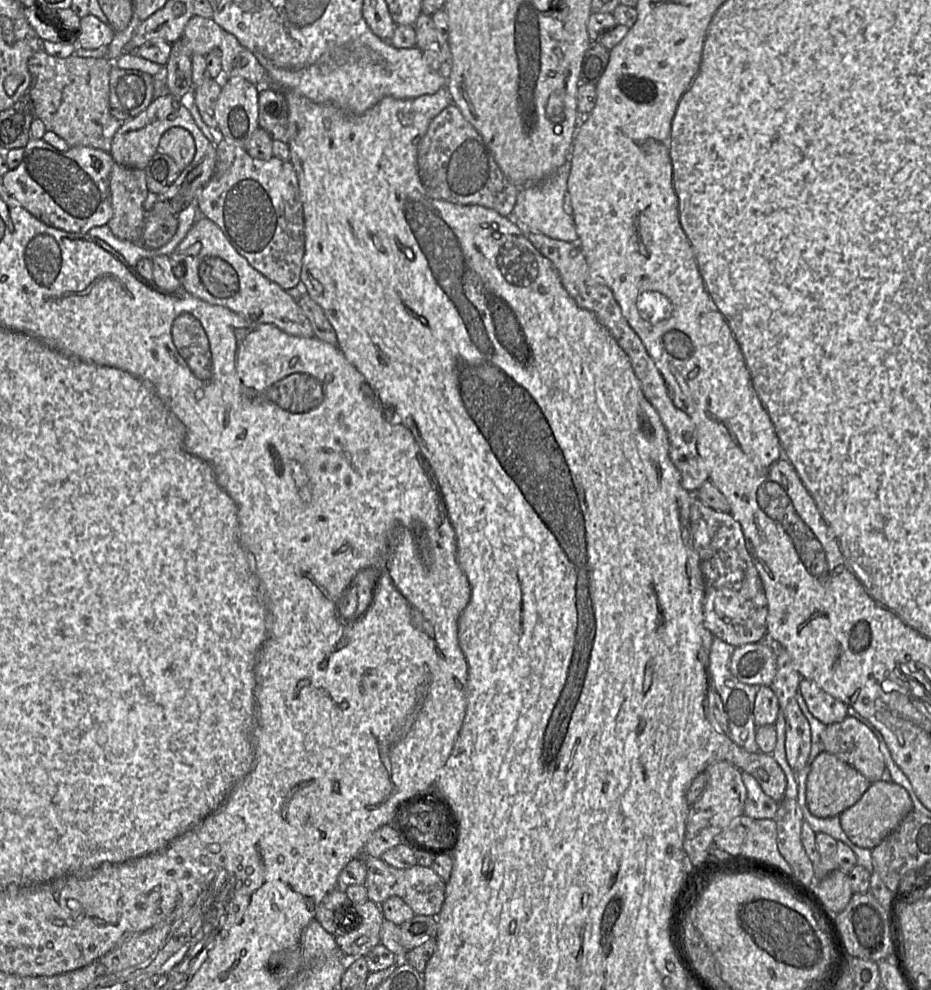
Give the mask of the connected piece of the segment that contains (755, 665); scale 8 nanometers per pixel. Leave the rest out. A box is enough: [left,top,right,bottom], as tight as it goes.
[729,641,776,686]

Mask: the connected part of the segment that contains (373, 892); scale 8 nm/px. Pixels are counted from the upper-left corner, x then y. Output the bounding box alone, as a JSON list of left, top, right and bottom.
[362,854,446,916]

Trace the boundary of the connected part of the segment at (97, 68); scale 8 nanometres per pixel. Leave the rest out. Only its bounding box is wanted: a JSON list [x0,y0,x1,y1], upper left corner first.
[28,49,122,152]

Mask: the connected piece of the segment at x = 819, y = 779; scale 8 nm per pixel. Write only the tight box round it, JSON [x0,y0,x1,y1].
[806,751,871,818]

